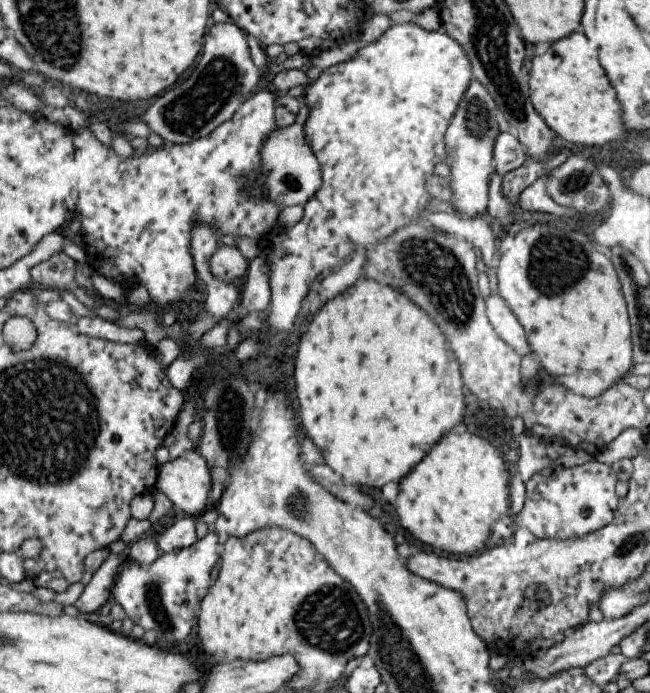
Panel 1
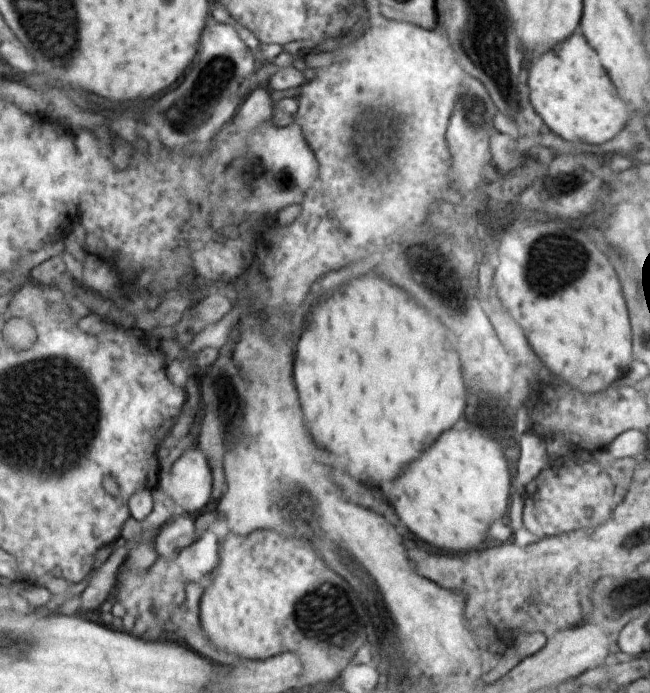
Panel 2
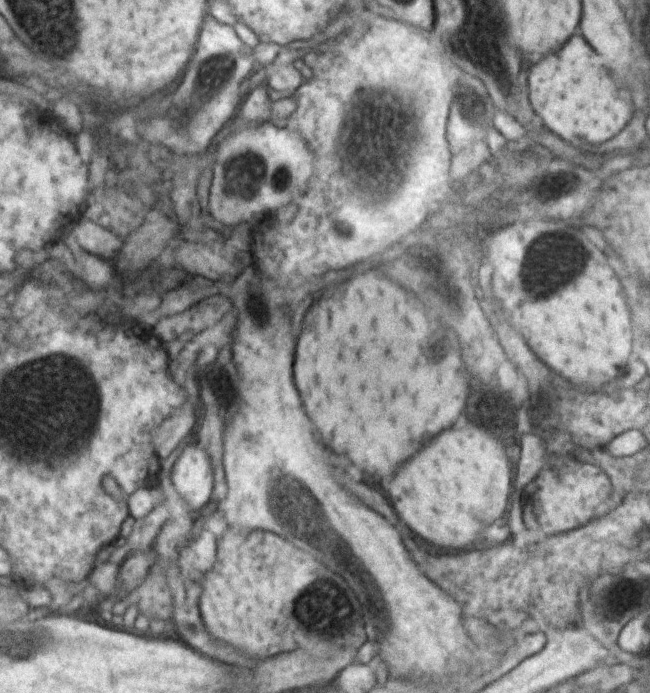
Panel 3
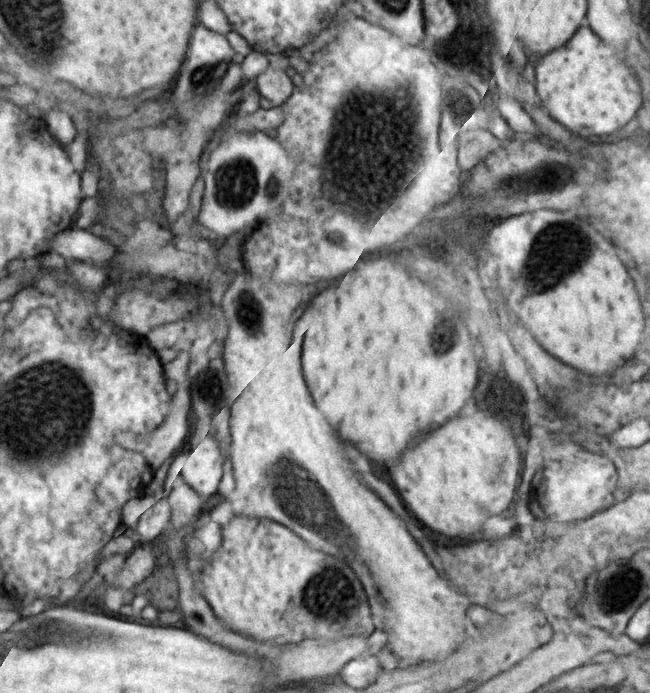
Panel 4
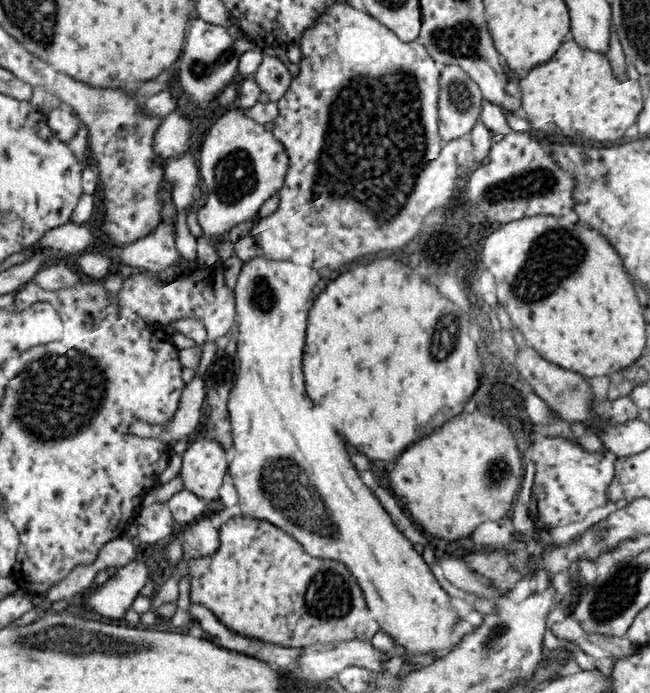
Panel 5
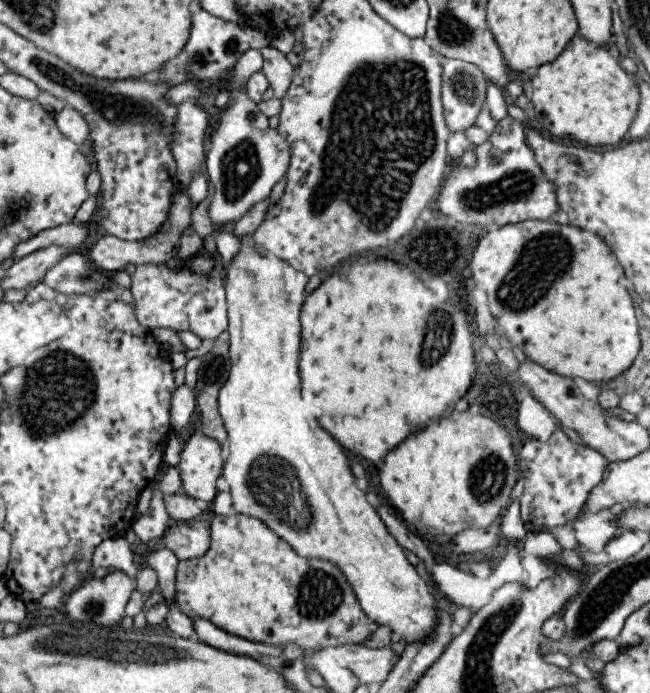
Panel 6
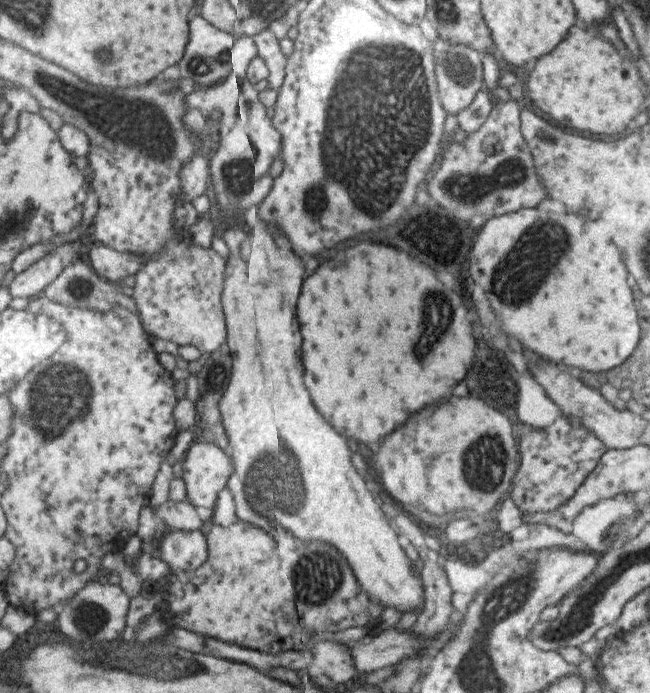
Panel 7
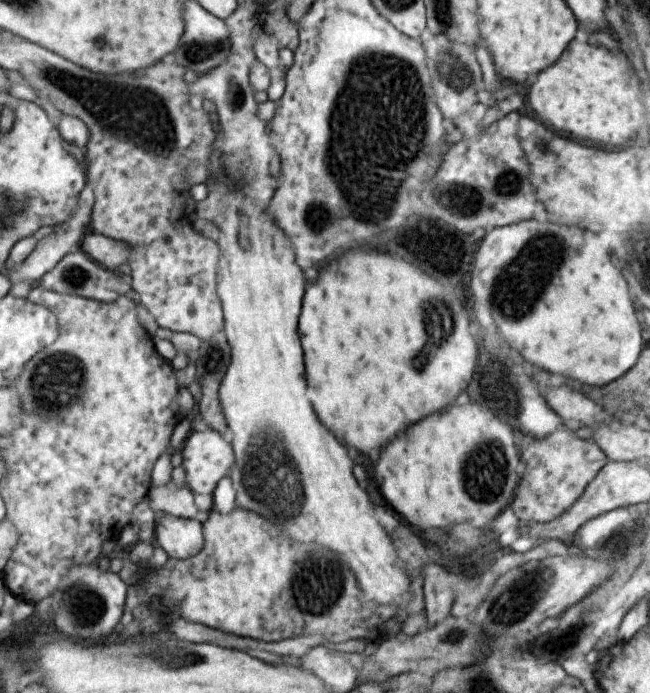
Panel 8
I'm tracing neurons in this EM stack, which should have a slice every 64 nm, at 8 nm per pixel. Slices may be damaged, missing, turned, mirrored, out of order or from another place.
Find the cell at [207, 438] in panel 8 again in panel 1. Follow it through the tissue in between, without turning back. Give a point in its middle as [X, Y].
[184, 482]

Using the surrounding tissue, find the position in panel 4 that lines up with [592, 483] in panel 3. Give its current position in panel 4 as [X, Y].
[600, 474]

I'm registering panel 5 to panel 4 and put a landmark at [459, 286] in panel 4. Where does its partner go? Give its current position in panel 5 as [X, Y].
[459, 291]

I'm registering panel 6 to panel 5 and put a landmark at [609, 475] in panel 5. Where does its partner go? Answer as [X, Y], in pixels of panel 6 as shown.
[601, 479]

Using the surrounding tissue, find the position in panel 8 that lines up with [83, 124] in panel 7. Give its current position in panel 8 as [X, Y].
[82, 113]

